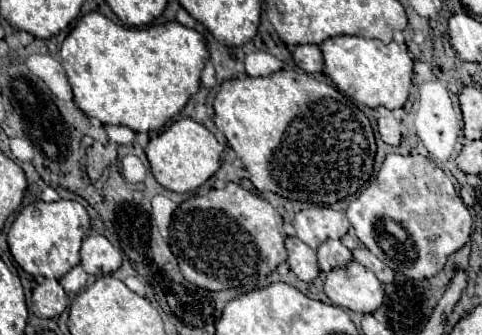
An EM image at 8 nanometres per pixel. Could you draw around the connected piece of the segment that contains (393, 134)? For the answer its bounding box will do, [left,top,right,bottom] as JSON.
[377,107,401,145]

